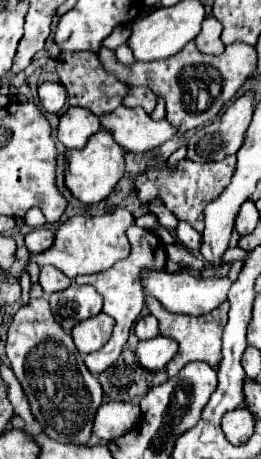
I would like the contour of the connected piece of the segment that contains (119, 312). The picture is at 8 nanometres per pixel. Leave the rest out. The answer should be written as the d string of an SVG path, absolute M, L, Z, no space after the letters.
M133 224L133 226L127 228L127 238L129 238L129 244L131 244L131 254L123 262L117 262L113 268L109 268L105 272L78 276L75 280L79 285L93 284L97 288L97 292L103 296L103 300L105 300L103 312L115 320L113 336L109 338L109 342L101 350L91 352L91 354L85 356L85 366L95 376L101 374L101 372L105 372L119 358L119 354L121 354L121 350L123 350L123 346L125 346L125 342L129 338L131 326L139 320L139 314L141 314L141 310L145 306L145 302L143 302L145 294L143 294L143 284L141 284L141 272L145 268L147 270L163 270L165 268L165 262L167 262L165 244L151 230L145 230L145 228L139 228L139 226Z

